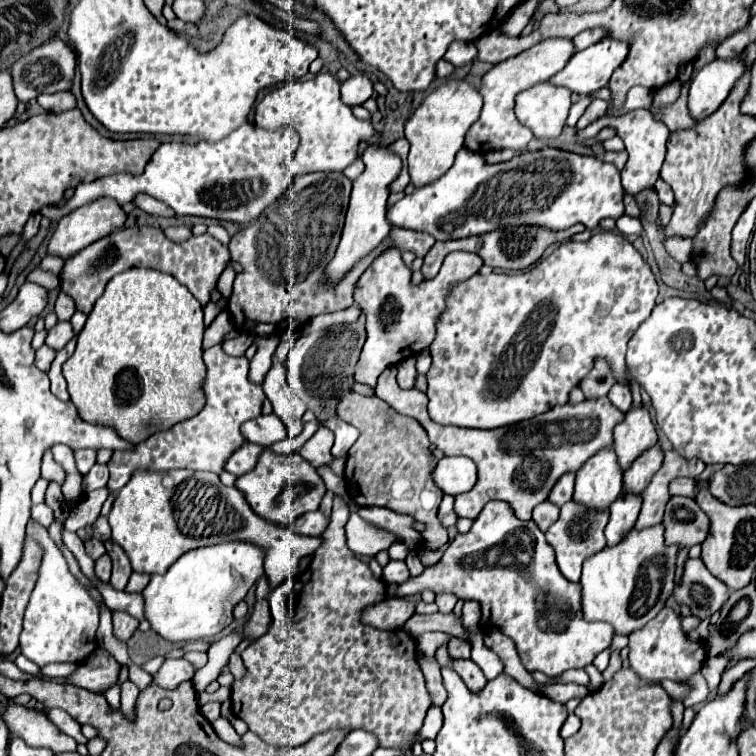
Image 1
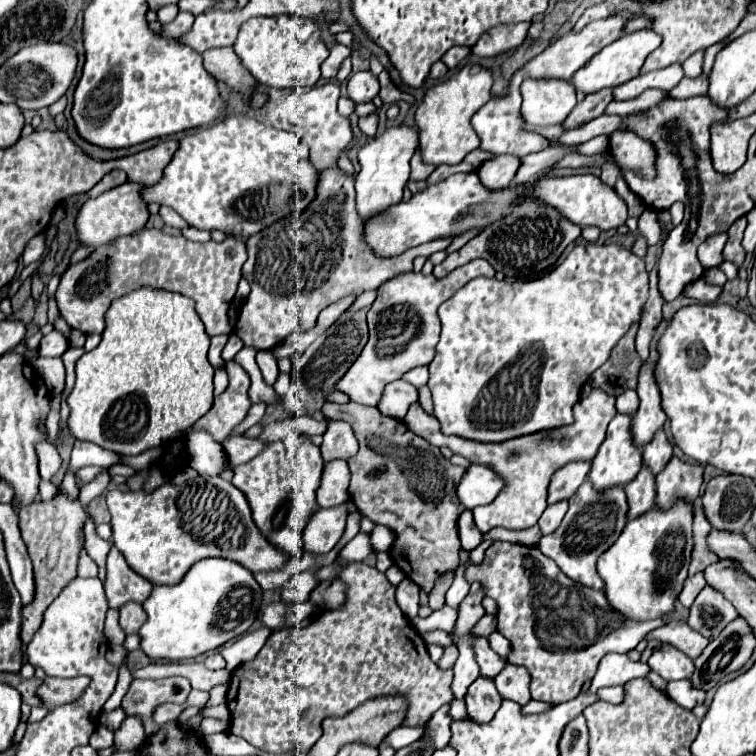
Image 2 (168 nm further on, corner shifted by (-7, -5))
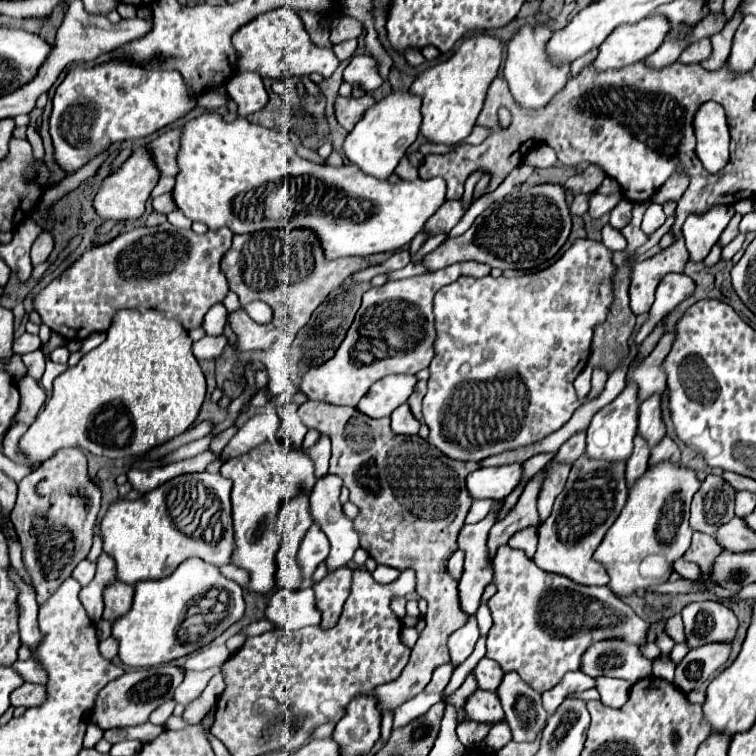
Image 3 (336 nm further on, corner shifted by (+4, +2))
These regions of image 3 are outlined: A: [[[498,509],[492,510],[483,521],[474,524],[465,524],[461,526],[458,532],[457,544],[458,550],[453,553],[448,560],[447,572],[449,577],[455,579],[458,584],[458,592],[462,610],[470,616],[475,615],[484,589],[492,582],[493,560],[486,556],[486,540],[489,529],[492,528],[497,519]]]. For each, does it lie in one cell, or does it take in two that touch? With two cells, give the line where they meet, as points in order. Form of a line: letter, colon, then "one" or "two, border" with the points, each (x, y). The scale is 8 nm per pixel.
A: two, border (458, 550), (464, 556), (463, 571), (459, 581)

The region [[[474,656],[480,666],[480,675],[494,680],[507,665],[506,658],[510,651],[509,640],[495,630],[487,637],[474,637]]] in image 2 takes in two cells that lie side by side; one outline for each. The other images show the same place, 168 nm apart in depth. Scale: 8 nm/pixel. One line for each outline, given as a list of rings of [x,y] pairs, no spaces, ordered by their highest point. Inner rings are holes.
[[[495,630],[490,636],[488,637],[488,642],[490,644],[490,648],[496,652],[496,654],[499,654],[499,657],[506,659],[509,651],[510,651],[510,645],[509,640],[501,634],[501,632],[498,632]]]
[[[474,637],[473,645],[474,656],[476,657],[477,663],[480,666],[480,675],[494,680],[498,674],[503,671],[504,665],[507,665],[506,659],[499,657],[490,648],[487,637]]]

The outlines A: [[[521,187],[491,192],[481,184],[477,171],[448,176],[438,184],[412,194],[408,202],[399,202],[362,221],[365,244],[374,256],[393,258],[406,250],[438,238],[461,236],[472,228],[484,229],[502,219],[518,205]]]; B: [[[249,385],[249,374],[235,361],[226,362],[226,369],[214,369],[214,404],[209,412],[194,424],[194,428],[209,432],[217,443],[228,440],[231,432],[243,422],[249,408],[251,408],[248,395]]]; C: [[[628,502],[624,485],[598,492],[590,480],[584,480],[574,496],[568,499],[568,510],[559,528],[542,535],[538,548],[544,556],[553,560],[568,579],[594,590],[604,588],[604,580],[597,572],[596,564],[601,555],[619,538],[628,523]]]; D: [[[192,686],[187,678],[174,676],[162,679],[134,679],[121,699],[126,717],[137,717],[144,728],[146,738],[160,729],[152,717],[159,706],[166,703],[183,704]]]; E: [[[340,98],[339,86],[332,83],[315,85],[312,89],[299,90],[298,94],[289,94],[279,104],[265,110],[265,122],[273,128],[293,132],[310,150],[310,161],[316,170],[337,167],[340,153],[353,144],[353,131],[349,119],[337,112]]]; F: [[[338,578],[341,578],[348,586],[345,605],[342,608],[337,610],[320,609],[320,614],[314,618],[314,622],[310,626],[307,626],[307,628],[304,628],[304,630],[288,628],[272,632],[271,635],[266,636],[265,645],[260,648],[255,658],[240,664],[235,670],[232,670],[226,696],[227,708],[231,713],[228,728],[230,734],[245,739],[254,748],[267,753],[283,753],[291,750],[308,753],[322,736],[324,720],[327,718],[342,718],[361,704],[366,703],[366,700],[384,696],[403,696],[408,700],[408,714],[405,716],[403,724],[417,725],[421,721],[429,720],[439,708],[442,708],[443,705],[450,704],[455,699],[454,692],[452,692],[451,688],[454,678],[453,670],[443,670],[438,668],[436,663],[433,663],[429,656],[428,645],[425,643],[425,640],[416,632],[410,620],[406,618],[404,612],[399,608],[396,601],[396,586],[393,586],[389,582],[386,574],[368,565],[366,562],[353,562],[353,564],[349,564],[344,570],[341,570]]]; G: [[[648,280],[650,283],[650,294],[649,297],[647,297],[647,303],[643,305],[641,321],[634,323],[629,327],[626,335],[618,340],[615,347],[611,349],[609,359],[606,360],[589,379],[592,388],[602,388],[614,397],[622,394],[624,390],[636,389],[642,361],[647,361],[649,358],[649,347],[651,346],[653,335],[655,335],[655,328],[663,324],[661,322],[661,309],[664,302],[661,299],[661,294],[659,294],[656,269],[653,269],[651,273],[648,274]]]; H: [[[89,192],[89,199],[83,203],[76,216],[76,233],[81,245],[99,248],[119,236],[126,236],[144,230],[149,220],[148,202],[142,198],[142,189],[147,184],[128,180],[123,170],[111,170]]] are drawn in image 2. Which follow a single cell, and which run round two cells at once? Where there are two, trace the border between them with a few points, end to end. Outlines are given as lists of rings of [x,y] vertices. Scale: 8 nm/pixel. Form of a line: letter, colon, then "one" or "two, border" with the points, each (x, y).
A: one
B: two, border (226, 369), (226, 388), (214, 397)
C: one
D: one
E: one
F: one
G: two, border (638, 323), (634, 345), (641, 361)
H: two, border (127, 180), (108, 189), (89, 199)

